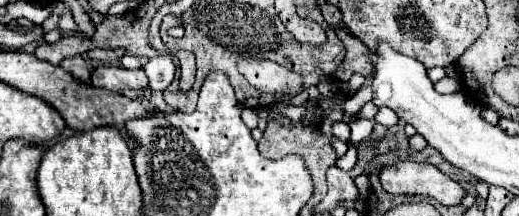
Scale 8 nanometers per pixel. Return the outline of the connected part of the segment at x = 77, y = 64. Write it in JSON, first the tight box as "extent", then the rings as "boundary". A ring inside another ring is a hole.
{"extent":[64,55,90,83],"boundary":[[[74,55],[74,57],[64,59],[64,69],[70,71],[70,75],[74,75],[76,81],[80,81],[80,83],[90,83],[88,65],[86,65],[86,61],[84,61],[80,55]]]}

